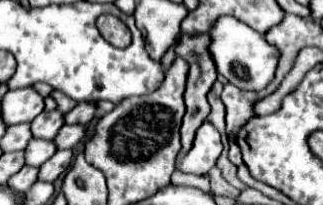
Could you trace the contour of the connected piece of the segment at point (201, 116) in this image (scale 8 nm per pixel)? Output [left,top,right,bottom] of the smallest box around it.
[176,35,216,155]

